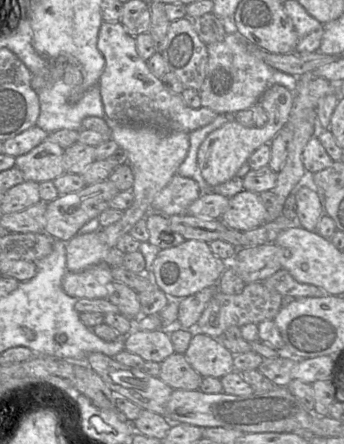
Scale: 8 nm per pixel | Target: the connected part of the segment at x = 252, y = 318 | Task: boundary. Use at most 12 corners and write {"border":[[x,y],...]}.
{"border":[[262,282],[239,294],[216,289],[195,330],[219,338],[230,326],[273,320],[280,293]]}

